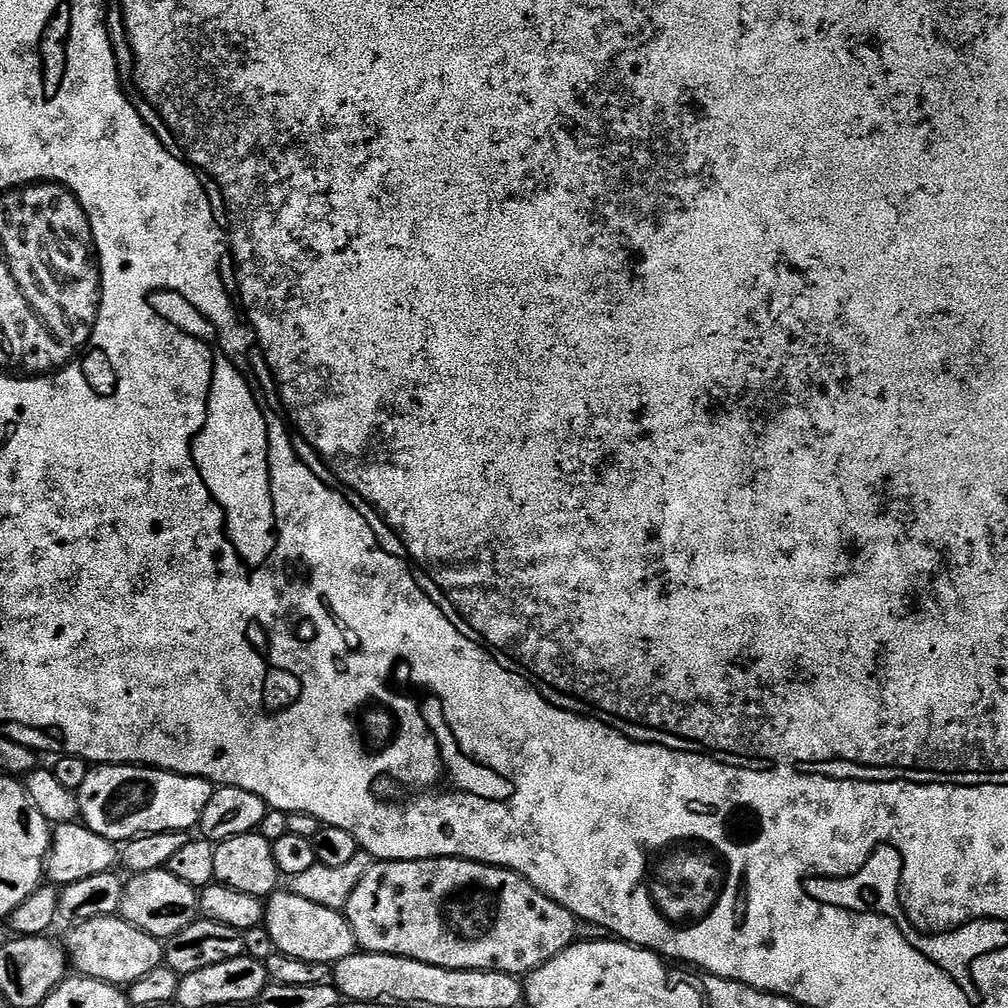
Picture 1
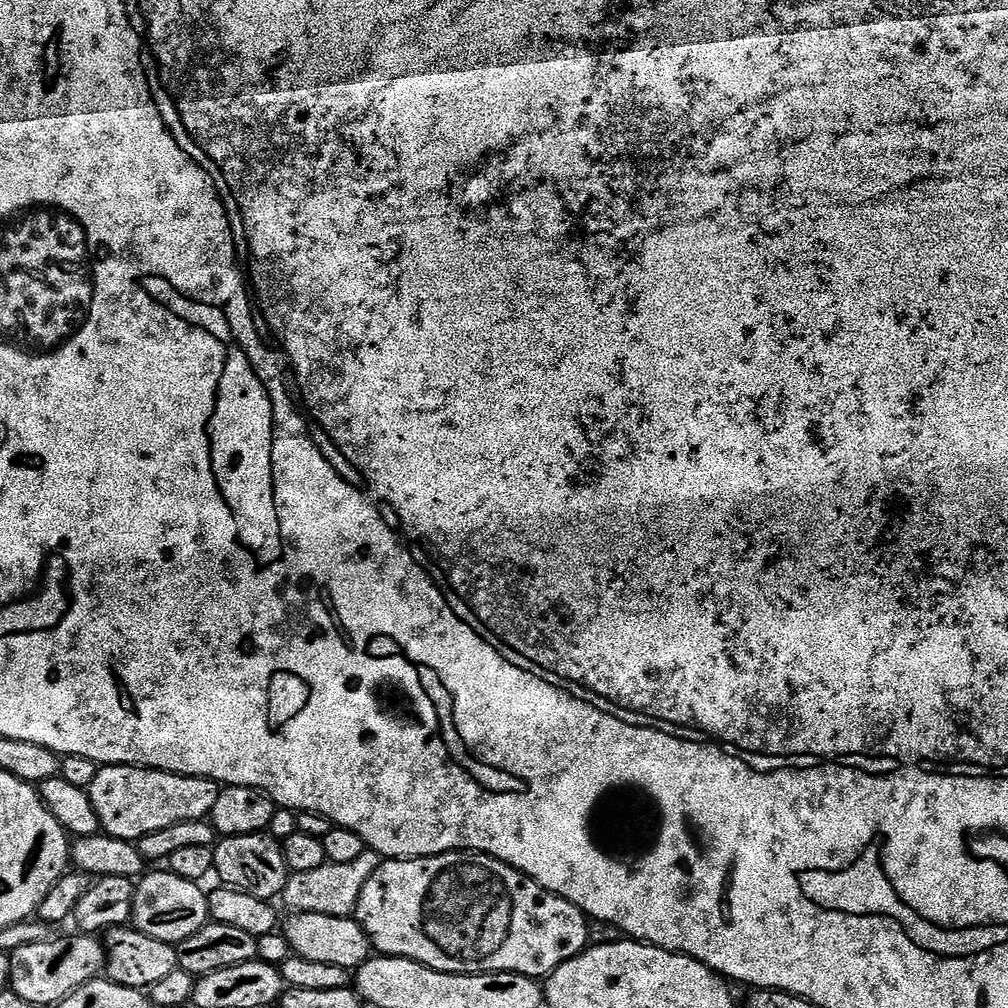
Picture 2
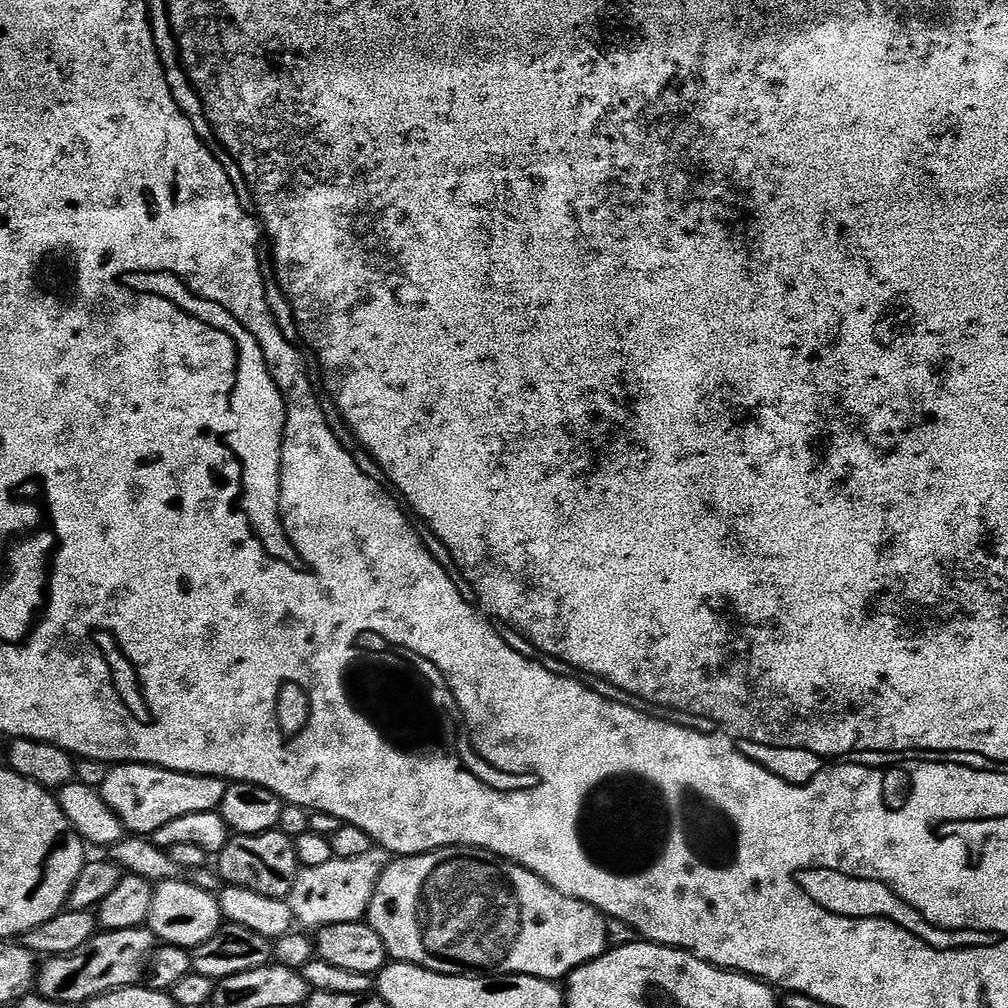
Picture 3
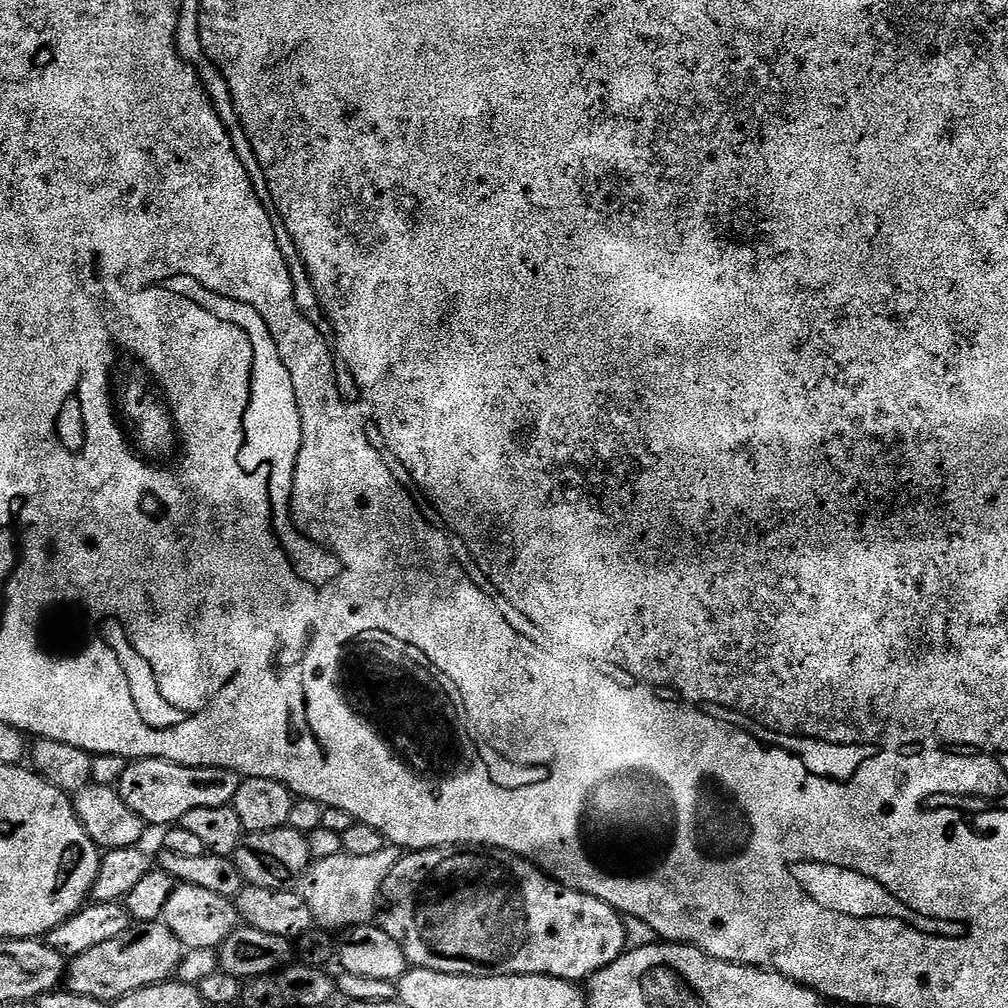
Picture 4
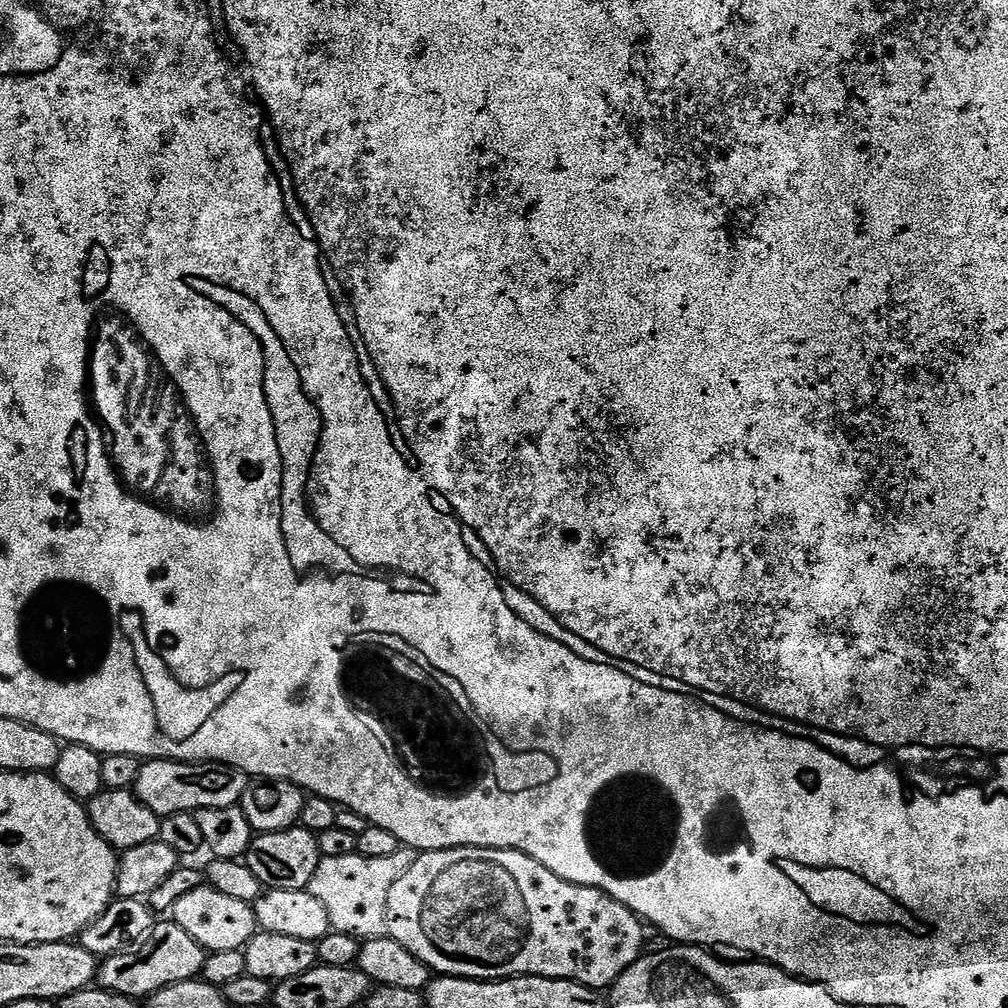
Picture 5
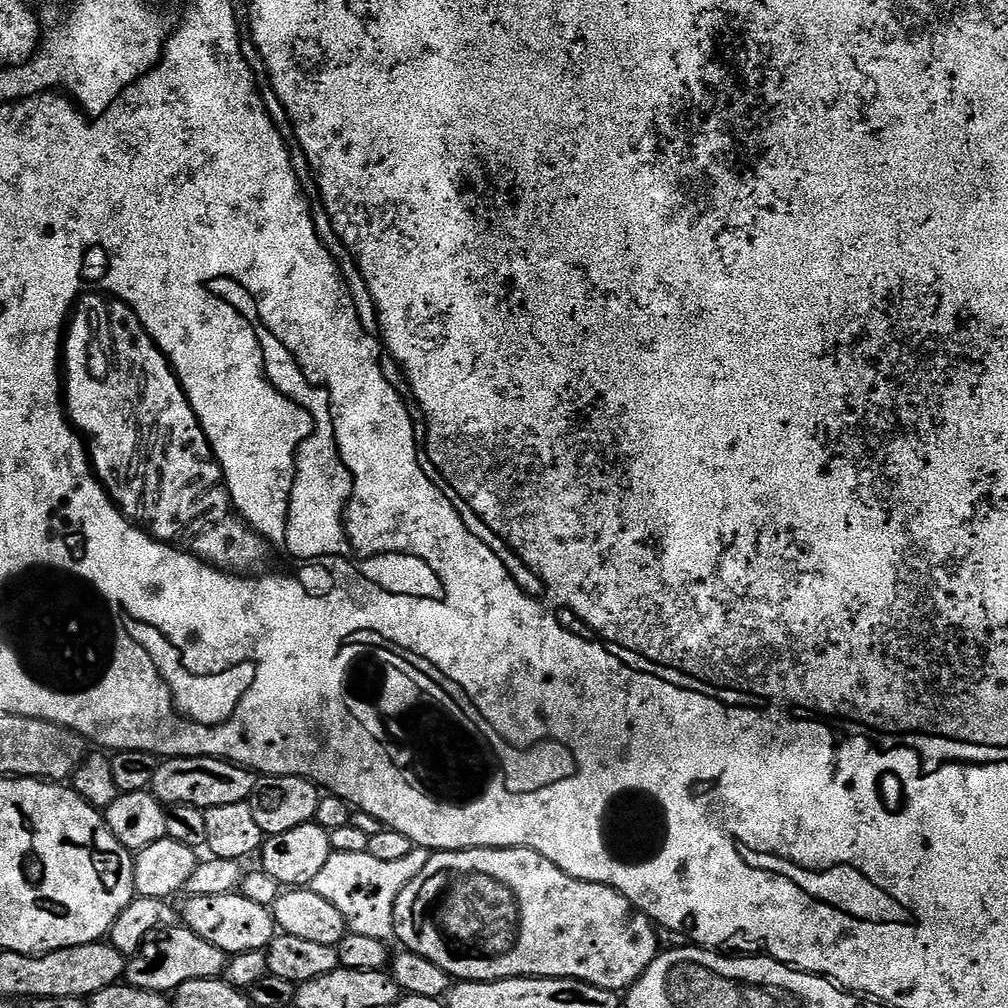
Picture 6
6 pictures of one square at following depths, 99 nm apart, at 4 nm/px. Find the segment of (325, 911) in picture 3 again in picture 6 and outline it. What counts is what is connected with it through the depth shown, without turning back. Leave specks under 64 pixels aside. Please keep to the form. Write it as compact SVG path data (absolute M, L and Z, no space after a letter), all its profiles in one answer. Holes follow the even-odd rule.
M415 846L410 850L410 854L406 854L406 858L398 858L395 862L382 862L378 858L374 858L369 852L342 854L332 851L330 858L326 858L326 866L322 866L322 870L318 870L318 874L312 879L310 887L314 894L326 898L326 902L332 903L342 914L342 918L346 918L349 932L388 942L396 934L394 930L394 906L398 902L398 894L402 894L402 890L406 890L406 886L410 882L414 882L414 878L418 878L418 874L422 874L422 866L426 866L426 862L430 862L431 857L432 852L429 849Z

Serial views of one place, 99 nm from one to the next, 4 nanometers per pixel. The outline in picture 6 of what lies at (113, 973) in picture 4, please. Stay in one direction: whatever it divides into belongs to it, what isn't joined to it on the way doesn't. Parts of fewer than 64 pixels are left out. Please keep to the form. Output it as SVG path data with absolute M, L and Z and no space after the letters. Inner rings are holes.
M162 928L145 938L135 956L124 965L123 983L147 992L175 993L178 986L191 980L215 980L225 971L226 954L218 946L210 946L206 938L198 938L189 928Z

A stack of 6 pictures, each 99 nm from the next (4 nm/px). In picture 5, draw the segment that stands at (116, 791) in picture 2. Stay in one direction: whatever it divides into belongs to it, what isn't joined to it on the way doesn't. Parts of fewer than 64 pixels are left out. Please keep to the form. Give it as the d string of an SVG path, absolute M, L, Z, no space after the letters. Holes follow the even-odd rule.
M149 760L141 763L136 779L135 793L154 814L161 818L179 812L195 814L199 808L225 808L237 806L248 788L247 772L228 764L211 762L185 762L182 760Z

